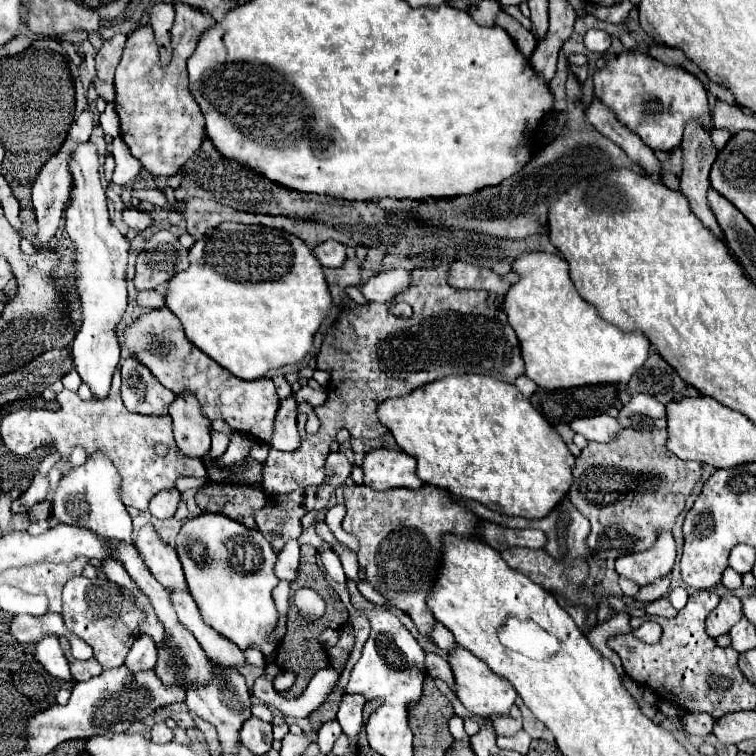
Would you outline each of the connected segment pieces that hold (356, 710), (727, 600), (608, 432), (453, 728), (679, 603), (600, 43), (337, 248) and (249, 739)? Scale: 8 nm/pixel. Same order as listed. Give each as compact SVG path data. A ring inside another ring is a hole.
M345 693L341 699L341 707L337 711L337 721L341 723L343 731L349 733L353 747L357 747L357 733L359 733L359 727L363 721L363 715L361 715L363 705L365 705L365 697L361 697L357 693L355 695Z
M725 593L719 601L719 605L709 613L707 617L707 633L711 637L719 637L723 633L729 633L729 629L743 617L741 611L741 599L733 593Z
M601 413L601 415L595 415L595 417L583 417L583 419L573 419L569 423L569 427L583 435L585 439L589 441L599 441L599 443L607 443L611 441L617 431L621 429L621 425L617 423L615 417L609 417L607 413Z
M453 715L451 719L449 719L449 731L451 731L451 735L455 737L455 739L469 739L469 735L465 733L465 729L463 729L463 719L461 717L457 717L457 715Z
M675 587L675 589L669 593L669 601L671 601L671 605L673 605L677 611L685 607L687 599L689 599L689 593L687 593L685 587Z
M591 29L587 31L585 35L585 47L593 53L605 53L611 45L611 37L605 33L605 31L599 31L599 29Z
M323 241L313 249L313 255L319 257L319 263L323 267L341 267L343 261L347 259L345 255L345 245L337 241Z
M251 717L245 721L241 729L241 743L255 755L265 755L271 749L273 733L271 723L265 723L257 717Z

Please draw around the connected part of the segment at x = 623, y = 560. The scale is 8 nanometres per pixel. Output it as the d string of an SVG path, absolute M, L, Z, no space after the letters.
M659 533L651 549L619 557L615 561L615 569L621 577L627 577L643 587L653 583L657 577L667 575L673 567L673 561L675 561L673 533Z

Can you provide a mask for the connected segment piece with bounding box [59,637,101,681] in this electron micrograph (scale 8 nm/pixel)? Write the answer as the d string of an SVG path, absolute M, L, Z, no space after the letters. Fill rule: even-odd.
M61 637L59 643L61 643L61 649L63 649L63 653L65 653L65 657L67 657L69 665L71 665L71 675L73 675L75 681L87 681L87 679L91 679L91 677L101 673L101 665L95 659L77 661L77 659L73 659L73 655L69 651L69 641Z

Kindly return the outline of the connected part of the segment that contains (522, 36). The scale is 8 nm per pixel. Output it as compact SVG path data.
M501 11L501 15L497 15L497 21L495 23L501 25L513 37L513 41L519 47L519 51L529 59L531 53L533 53L533 49L535 49L535 45L537 45L537 39L533 37L533 33L527 31L517 19L513 19L511 15L507 15L505 11Z

